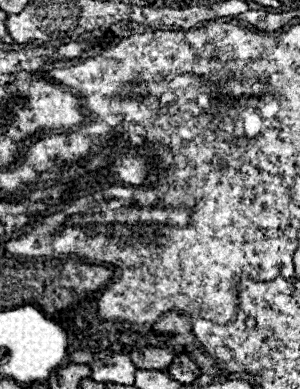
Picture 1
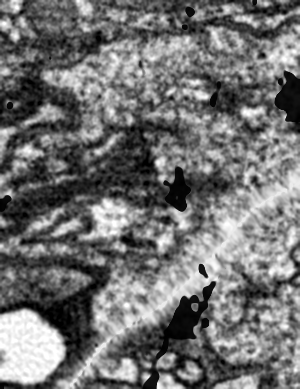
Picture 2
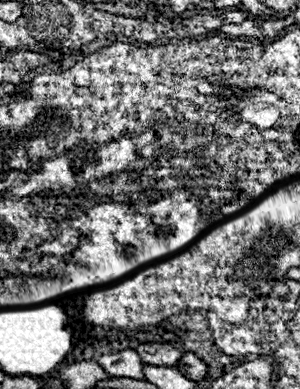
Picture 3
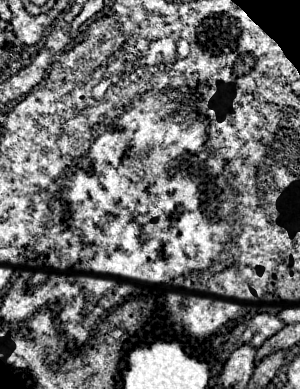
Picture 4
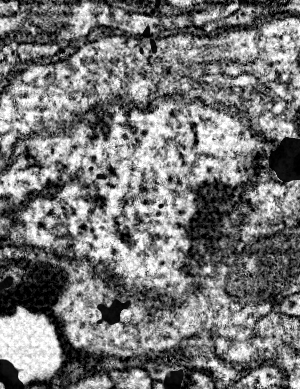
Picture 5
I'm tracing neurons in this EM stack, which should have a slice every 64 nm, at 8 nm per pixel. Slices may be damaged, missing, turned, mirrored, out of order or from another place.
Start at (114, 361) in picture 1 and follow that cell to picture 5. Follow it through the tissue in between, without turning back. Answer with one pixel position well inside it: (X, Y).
(134, 379)

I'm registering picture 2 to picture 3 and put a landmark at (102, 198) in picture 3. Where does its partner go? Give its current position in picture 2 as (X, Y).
(100, 185)

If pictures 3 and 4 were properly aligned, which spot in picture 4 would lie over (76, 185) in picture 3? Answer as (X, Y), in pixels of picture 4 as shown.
(80, 240)

